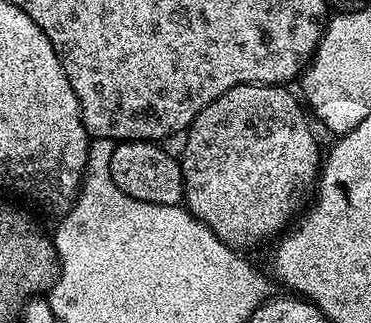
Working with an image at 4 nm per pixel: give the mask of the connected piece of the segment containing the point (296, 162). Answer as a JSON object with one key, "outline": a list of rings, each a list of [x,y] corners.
{"outline":[[[241,84],[236,86],[232,90],[220,94],[220,98],[216,98],[208,106],[204,106],[204,110],[200,110],[200,114],[196,114],[196,118],[190,123],[190,127],[185,133],[186,153],[180,156],[185,183],[185,207],[200,222],[208,225],[229,248],[244,250],[242,248],[250,248],[253,244],[260,243],[261,240],[272,239],[271,241],[273,241],[279,234],[285,233],[287,231],[286,223],[294,215],[297,217],[303,211],[304,205],[311,199],[312,193],[315,191],[320,179],[320,169],[324,163],[323,149],[318,149],[318,140],[314,137],[314,132],[310,129],[309,122],[306,121],[308,112],[304,107],[303,101],[299,97],[298,101],[289,92],[290,90],[289,87],[275,86],[273,84]]]}

